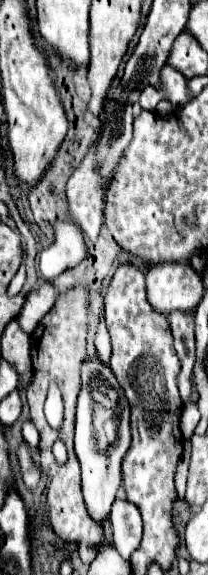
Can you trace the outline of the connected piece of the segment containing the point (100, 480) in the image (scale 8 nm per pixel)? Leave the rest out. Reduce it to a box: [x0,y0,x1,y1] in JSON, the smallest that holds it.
[75,356,131,520]

